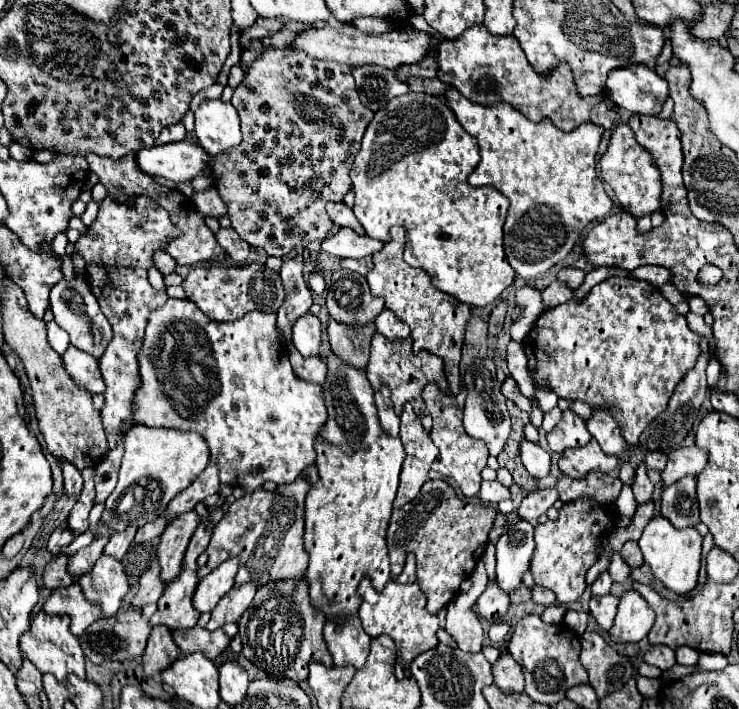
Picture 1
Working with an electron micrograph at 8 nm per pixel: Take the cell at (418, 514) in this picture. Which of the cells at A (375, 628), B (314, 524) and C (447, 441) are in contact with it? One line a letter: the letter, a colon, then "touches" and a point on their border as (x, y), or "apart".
A: touches (417, 581)
B: touches (386, 544)
C: touches (451, 482)

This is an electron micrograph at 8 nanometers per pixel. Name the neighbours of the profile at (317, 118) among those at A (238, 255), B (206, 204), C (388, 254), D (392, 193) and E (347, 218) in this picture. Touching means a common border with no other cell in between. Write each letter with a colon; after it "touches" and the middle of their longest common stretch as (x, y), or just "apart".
A: touches (240, 236)
B: touches (221, 198)
C: apart
D: touches (358, 151)
E: touches (326, 210)

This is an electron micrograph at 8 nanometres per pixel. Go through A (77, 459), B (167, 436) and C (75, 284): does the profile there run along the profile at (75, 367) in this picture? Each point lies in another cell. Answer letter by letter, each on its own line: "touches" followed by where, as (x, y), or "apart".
A: touches (73, 379)
B: apart
C: touches (84, 351)

